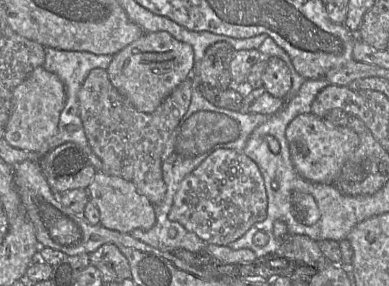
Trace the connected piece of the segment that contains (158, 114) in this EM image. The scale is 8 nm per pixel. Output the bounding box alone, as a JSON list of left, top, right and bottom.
[78,68,193,205]

